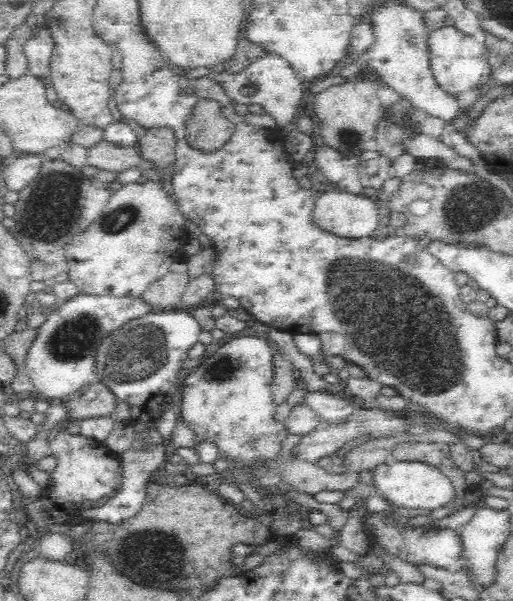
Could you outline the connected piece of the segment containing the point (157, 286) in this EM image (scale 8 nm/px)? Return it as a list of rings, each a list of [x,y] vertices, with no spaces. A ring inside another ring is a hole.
[[[169,271],[157,281],[151,283],[148,291],[143,295],[143,299],[150,301],[156,309],[172,309],[179,305],[181,296],[191,279],[188,271],[185,271],[185,273]]]

